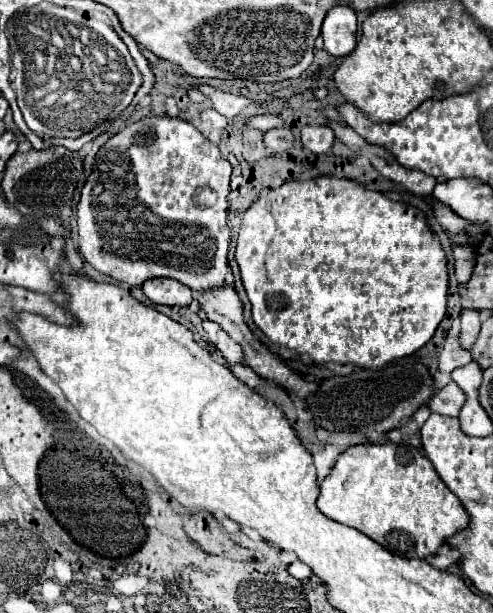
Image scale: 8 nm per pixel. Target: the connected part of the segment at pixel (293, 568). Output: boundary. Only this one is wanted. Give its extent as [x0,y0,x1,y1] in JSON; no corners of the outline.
[290,560,314,578]

